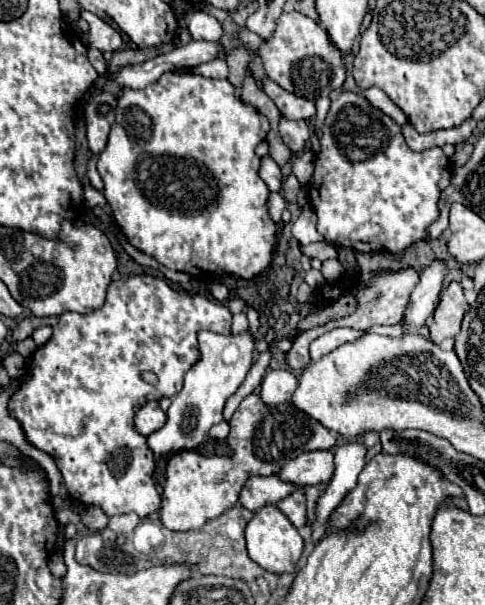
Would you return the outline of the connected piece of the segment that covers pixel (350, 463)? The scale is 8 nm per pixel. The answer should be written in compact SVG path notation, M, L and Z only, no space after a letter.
M350 441L334 451L334 479L328 483L324 495L318 499L316 509L316 521L314 521L314 533L312 541L316 543L326 533L326 523L332 511L340 505L340 501L346 497L348 491L356 487L358 475L364 469L366 461L366 447L358 441Z

